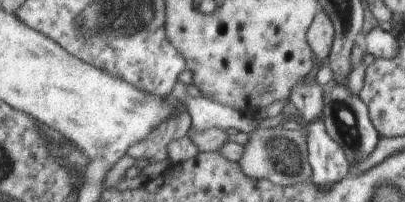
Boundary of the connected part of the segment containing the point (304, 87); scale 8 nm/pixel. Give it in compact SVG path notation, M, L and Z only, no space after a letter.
M300 81L289 100L294 104L306 125L322 119L325 103L322 100L322 87L316 81Z

